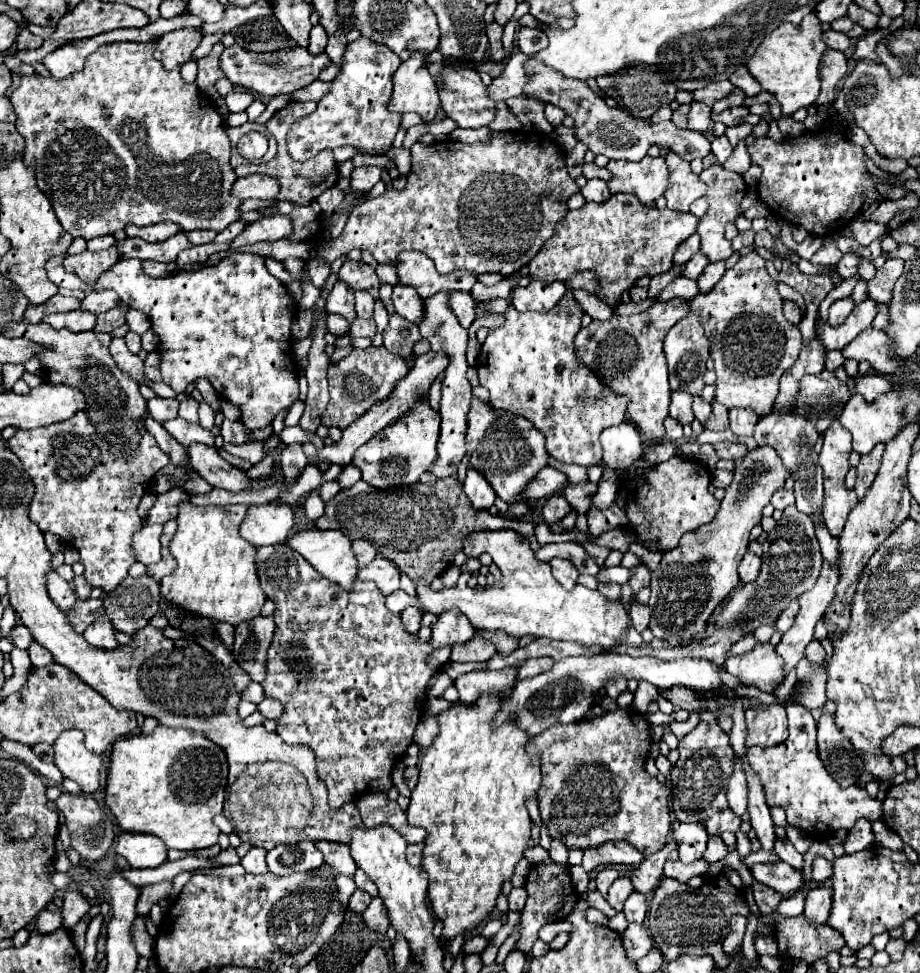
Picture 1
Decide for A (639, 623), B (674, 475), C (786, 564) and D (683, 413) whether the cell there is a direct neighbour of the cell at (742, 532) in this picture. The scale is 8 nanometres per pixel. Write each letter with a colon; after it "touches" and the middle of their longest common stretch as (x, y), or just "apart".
A: touches (650, 615)
B: touches (694, 529)
C: touches (732, 590)
D: apart

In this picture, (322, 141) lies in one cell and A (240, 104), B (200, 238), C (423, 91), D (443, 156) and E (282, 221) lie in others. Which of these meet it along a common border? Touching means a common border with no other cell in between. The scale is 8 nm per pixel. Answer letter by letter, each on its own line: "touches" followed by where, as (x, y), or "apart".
A: apart
B: apart
C: touches (392, 92)
D: apart
E: apart

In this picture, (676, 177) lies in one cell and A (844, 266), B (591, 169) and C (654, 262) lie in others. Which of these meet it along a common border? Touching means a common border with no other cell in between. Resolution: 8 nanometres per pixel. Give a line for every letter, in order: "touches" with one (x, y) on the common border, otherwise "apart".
A: apart
B: apart
C: touches (677, 210)

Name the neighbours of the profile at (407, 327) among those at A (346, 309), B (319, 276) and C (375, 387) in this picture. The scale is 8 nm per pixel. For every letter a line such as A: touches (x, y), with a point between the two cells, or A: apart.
A: apart
B: apart
C: touches (392, 352)

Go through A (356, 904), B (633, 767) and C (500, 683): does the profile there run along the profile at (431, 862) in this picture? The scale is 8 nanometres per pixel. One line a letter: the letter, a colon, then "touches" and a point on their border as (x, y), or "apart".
A: apart
B: touches (540, 765)
C: touches (480, 696)

